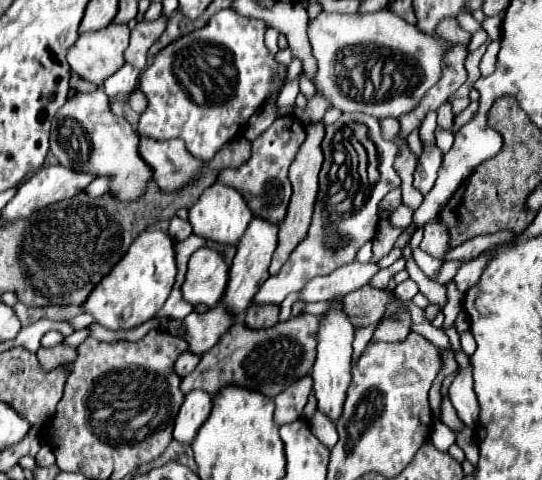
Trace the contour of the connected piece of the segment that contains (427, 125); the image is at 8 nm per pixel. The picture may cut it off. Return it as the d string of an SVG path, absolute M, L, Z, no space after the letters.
M436 109L432 111L432 113L428 113L426 117L424 117L424 121L422 121L422 125L420 125L420 135L422 135L422 139L430 145L432 141L436 141L434 139L434 129L436 129Z

